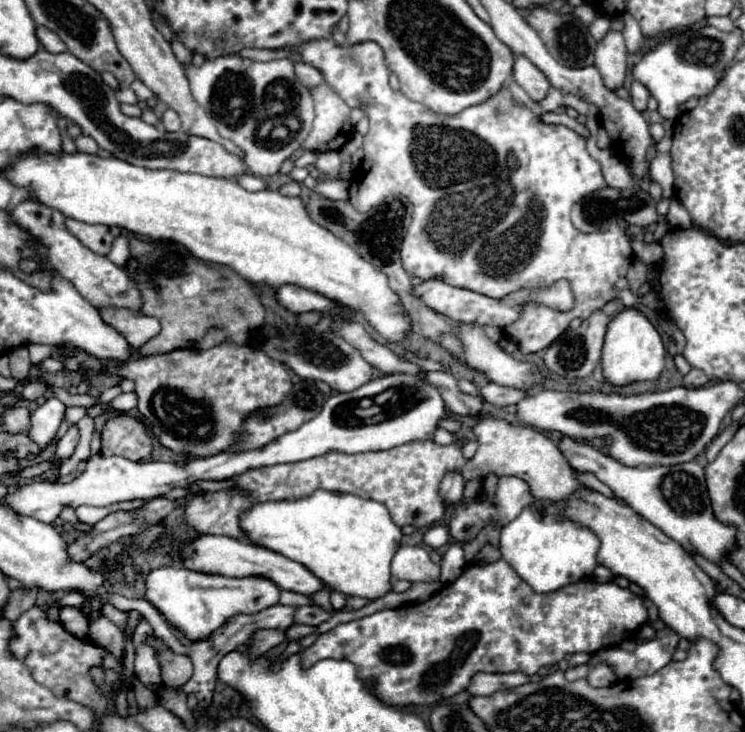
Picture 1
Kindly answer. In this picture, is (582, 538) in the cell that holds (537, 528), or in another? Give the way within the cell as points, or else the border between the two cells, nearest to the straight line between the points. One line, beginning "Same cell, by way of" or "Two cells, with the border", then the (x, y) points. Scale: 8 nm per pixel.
Same cell, by way of (555, 542), (587, 547)

